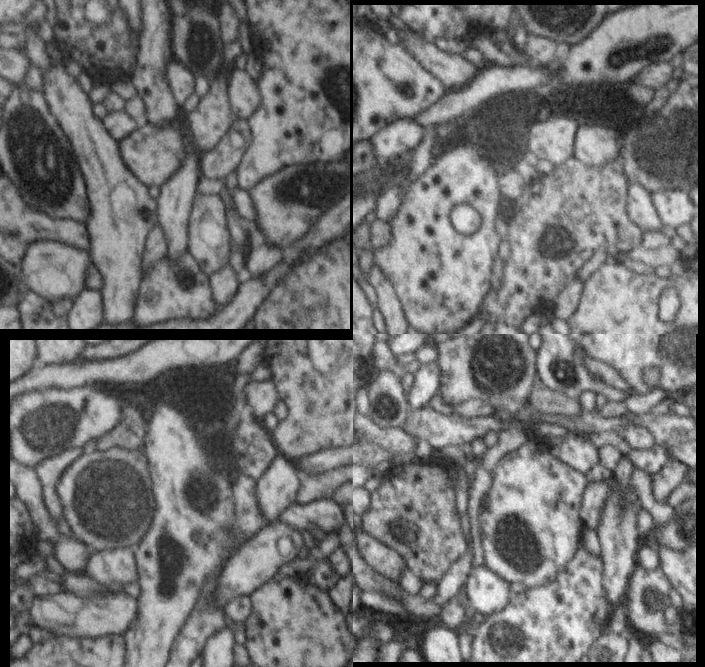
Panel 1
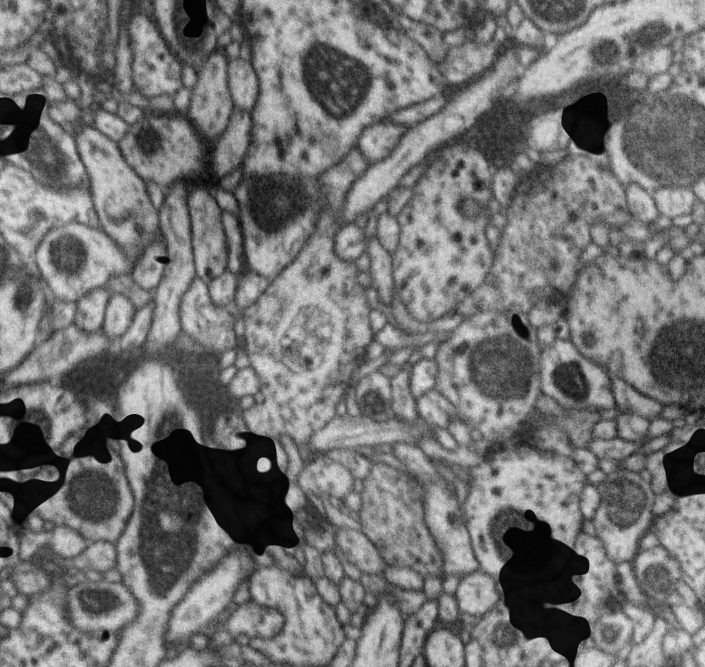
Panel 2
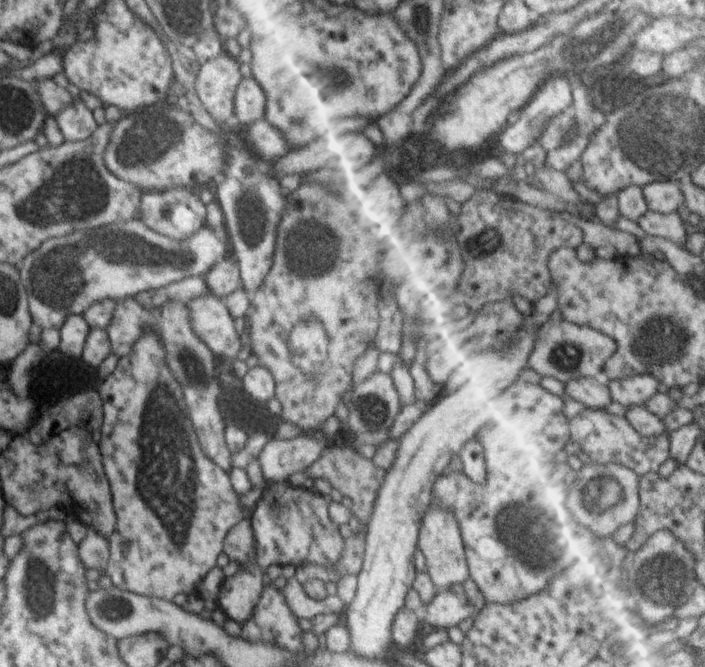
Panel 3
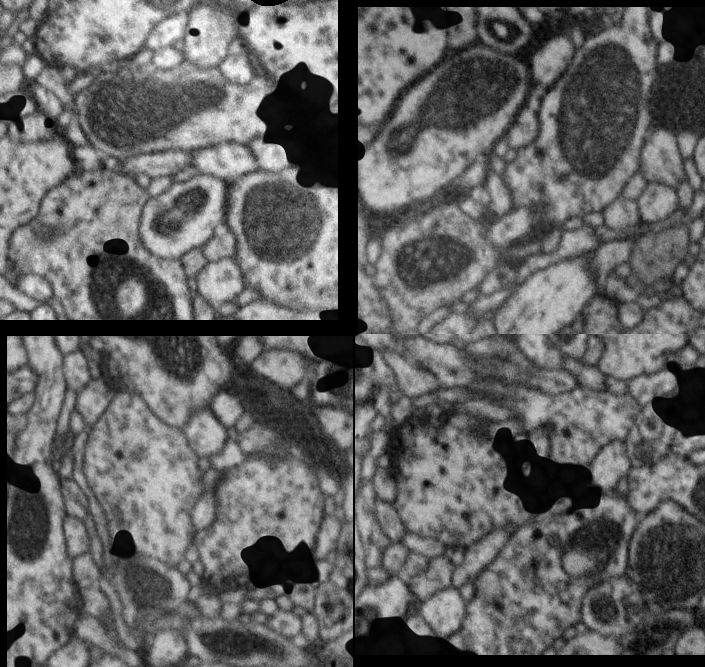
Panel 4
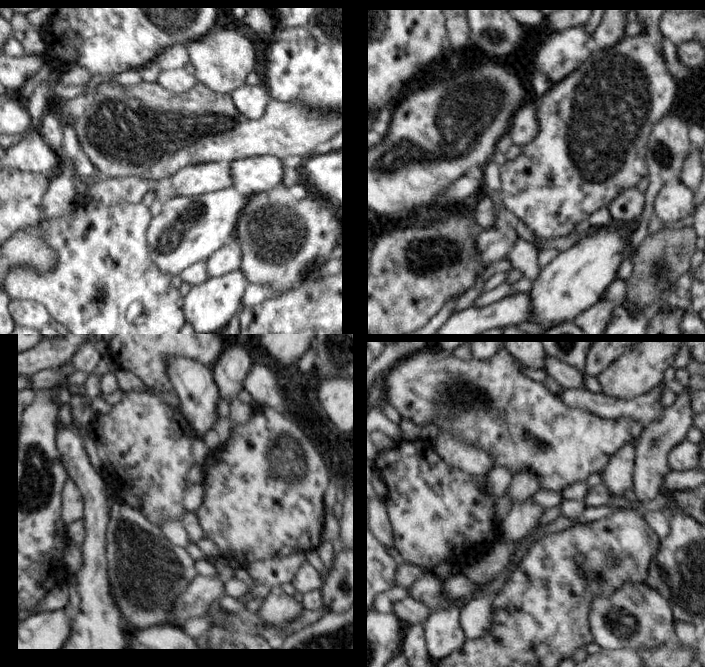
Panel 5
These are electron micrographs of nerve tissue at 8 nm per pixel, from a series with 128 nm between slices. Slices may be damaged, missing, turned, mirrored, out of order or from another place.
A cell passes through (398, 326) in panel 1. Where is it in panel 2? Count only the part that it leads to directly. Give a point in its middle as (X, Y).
(381, 268)

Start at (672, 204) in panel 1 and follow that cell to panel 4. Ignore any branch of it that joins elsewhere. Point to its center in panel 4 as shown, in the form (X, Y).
(658, 203)

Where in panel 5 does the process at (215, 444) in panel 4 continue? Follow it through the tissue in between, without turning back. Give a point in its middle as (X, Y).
(199, 393)

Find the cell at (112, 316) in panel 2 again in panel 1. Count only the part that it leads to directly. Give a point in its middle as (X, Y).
(123, 213)

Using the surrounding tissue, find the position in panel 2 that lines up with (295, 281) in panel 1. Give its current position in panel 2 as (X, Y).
(293, 296)

